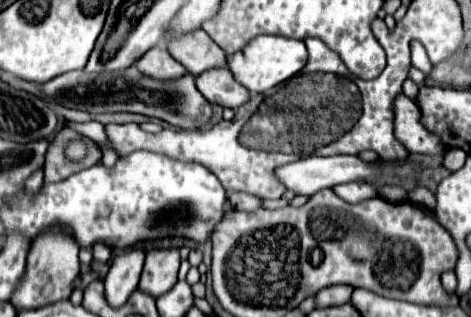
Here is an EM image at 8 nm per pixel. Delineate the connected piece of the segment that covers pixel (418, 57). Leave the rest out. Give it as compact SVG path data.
M413 41L411 47L413 47L413 49L411 49L411 61L413 61L413 67L417 67L419 71L423 71L425 77L431 77L433 65L431 65L431 61L429 61L425 49L423 49L421 43L417 43L417 41Z

